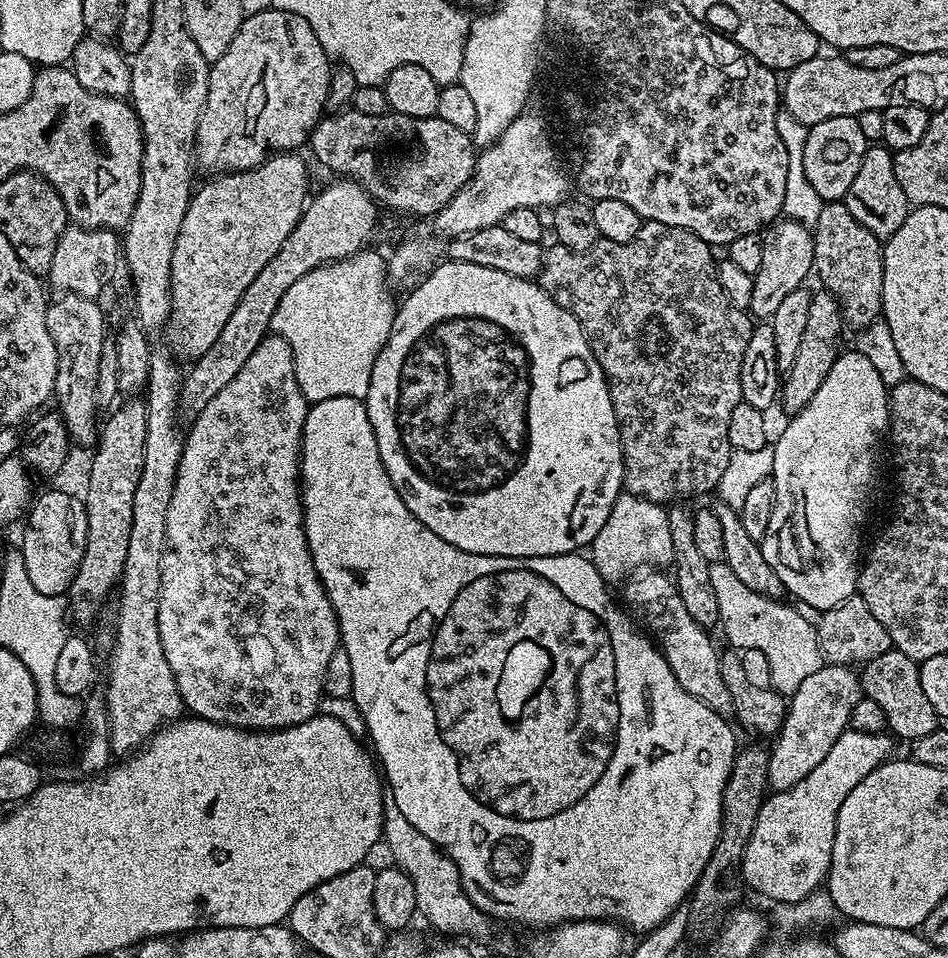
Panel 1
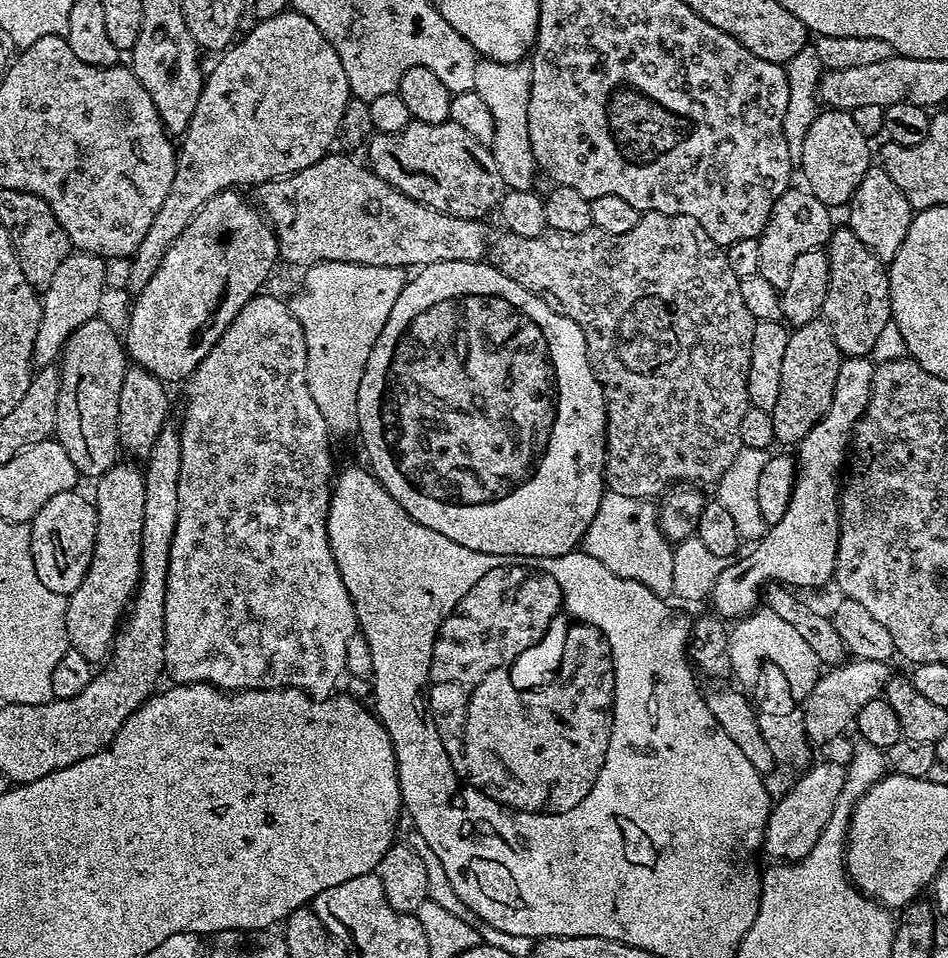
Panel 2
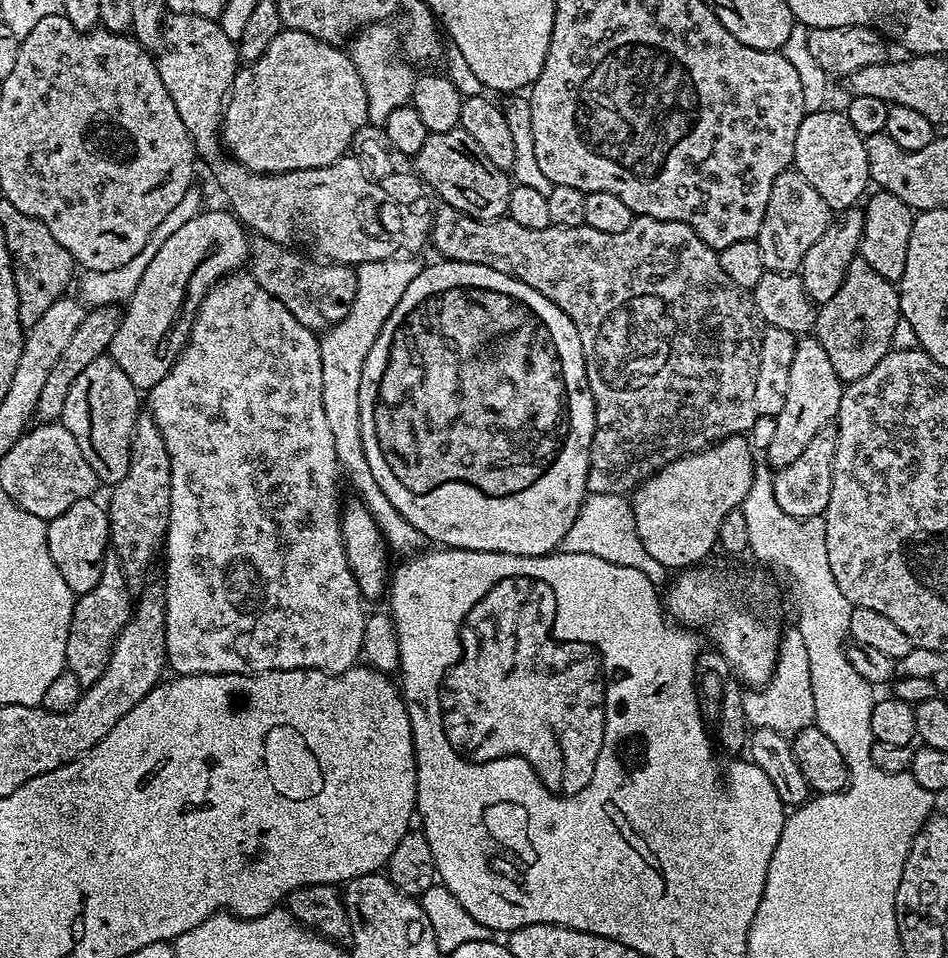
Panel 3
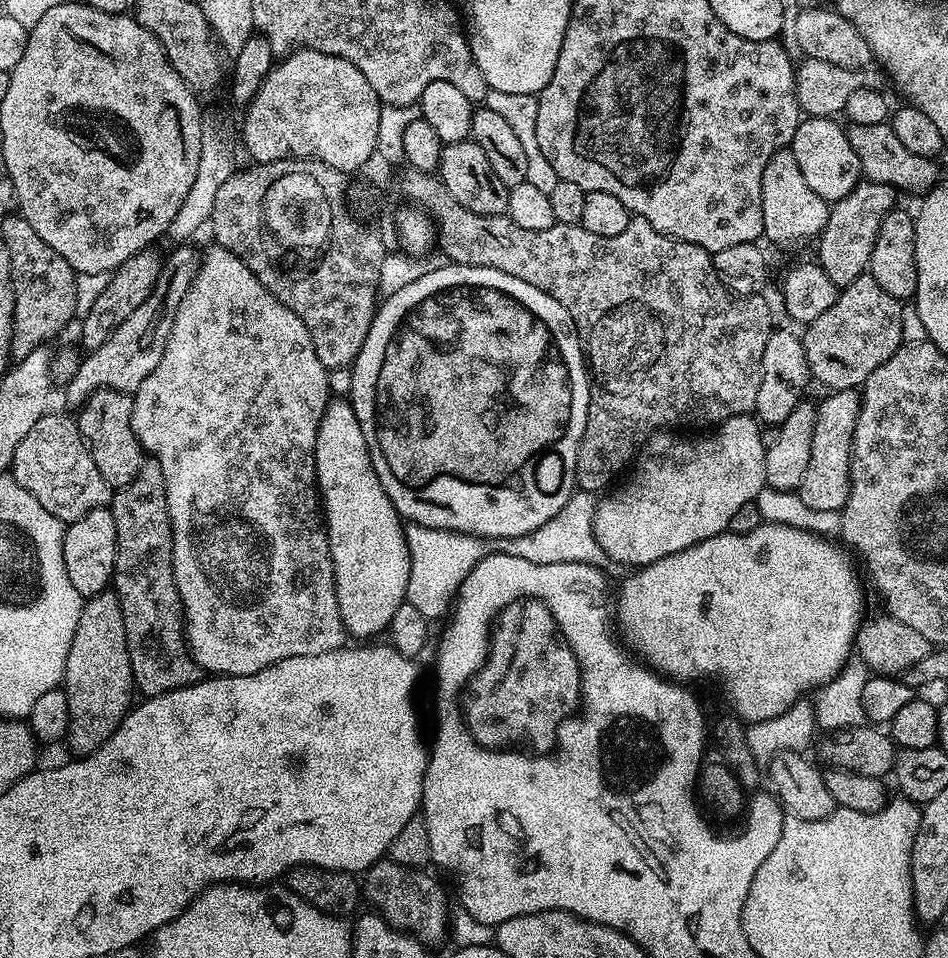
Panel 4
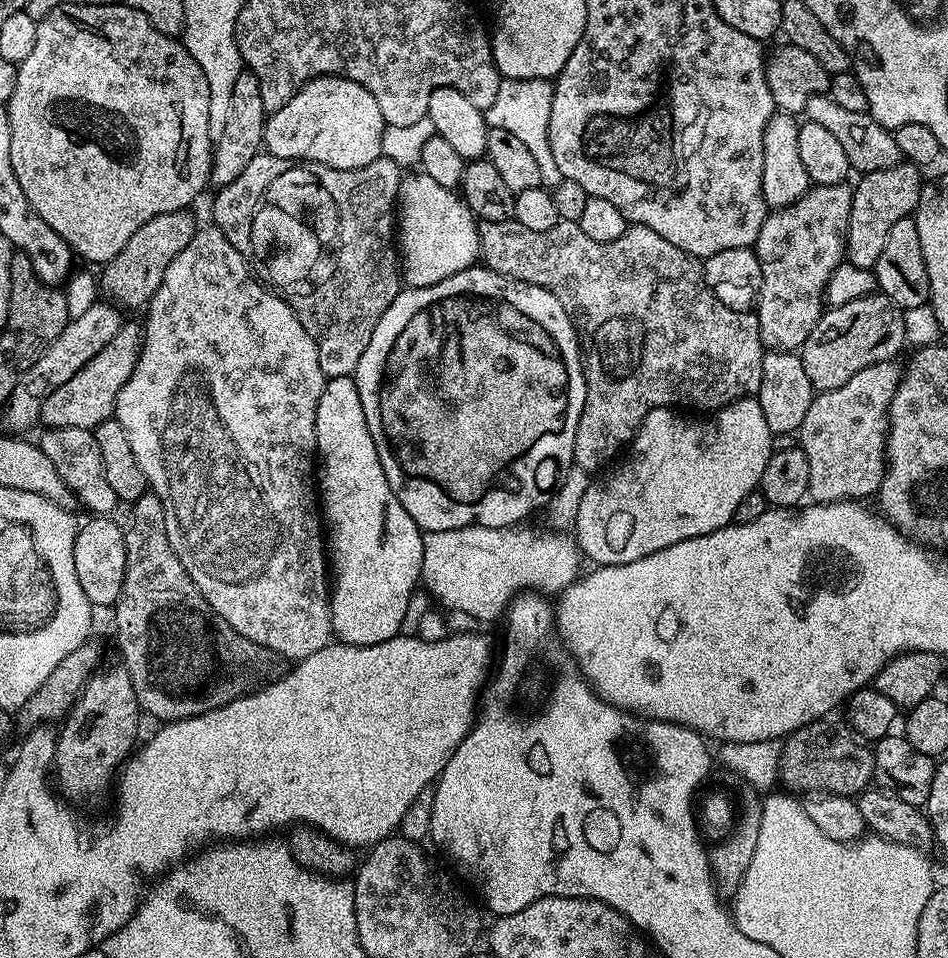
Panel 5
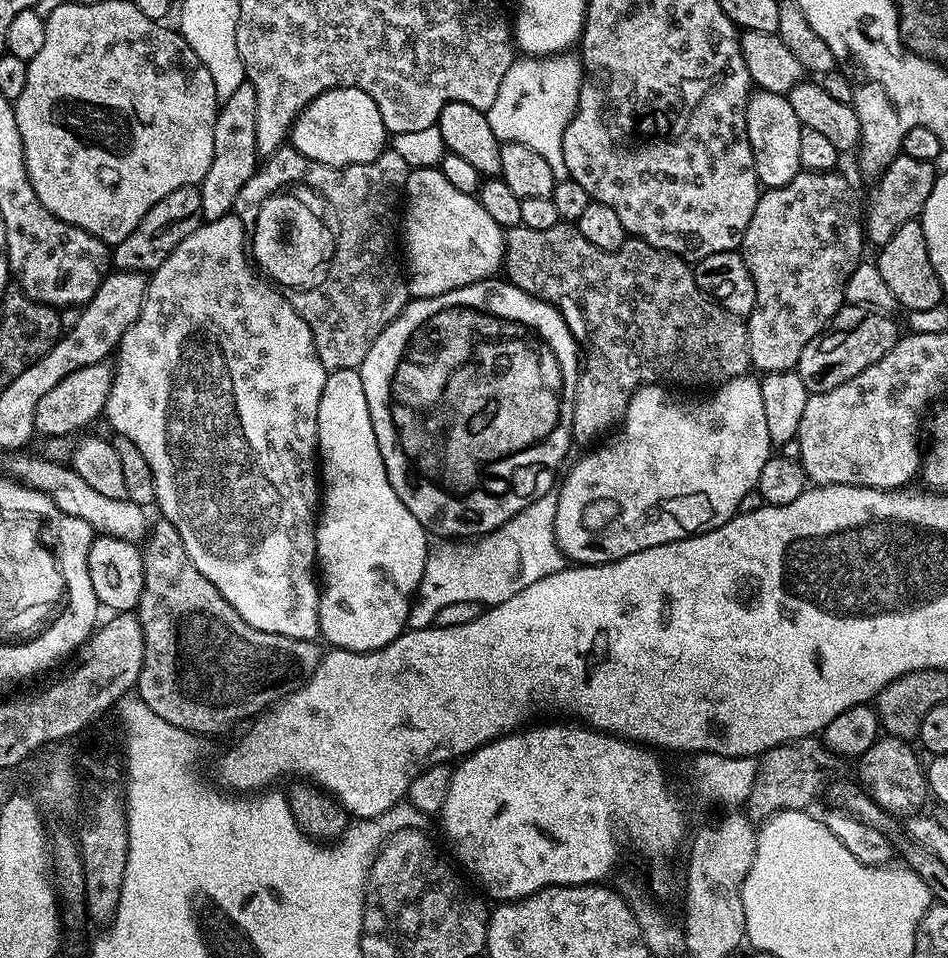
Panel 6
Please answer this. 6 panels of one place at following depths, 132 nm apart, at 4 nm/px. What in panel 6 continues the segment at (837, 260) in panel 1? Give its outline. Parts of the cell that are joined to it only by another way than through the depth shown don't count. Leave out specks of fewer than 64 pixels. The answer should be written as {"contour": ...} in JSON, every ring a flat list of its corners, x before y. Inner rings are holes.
{"contour":[[848,304,836,313,831,324,820,335,806,342,802,358,798,358,795,372,802,378,809,394,834,390,842,382,850,382,854,374,862,374,866,366,878,362,898,338,896,324,887,312,865,308,859,304]]}

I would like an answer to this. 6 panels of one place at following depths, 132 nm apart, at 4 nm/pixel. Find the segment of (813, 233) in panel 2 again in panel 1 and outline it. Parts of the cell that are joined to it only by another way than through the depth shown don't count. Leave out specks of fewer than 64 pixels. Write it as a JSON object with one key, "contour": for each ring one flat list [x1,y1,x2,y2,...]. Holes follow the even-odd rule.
{"contour":[[780,218,775,221,763,233,762,236,764,245,762,246,762,266,756,271,752,278,752,293,750,294,750,306,747,311,756,318,771,318,774,310,778,310,779,304,793,292,798,290,805,283,804,279,814,272,814,265,816,259,814,258,814,242,812,241,812,232,809,225,799,224,797,220,789,220,787,218]]}

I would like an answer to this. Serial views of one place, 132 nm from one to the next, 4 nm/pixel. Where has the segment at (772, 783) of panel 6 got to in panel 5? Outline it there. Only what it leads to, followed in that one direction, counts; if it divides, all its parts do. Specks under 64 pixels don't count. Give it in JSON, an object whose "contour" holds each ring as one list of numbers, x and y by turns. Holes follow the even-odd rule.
{"contour":[[827,719,815,720,783,741,779,783,785,784,789,793,828,793,856,798,873,783,873,749,862,742,851,728,839,728,836,724,828,723]]}

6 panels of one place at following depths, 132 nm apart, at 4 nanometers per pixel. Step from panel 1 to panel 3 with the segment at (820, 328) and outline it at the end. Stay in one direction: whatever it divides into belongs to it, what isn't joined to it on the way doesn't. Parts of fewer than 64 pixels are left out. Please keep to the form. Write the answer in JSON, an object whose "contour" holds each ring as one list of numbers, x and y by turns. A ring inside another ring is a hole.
{"contour":[[801,335,796,341,794,362,790,365,786,402,782,405,782,414,776,416,774,438,766,453,768,467,779,470,790,466,790,462,794,462,802,454,802,450,806,450,808,443,814,439,814,434,835,421,843,393,844,384,838,374,834,374,834,366,830,363,826,350,822,350,822,342,818,342,815,335]]}

